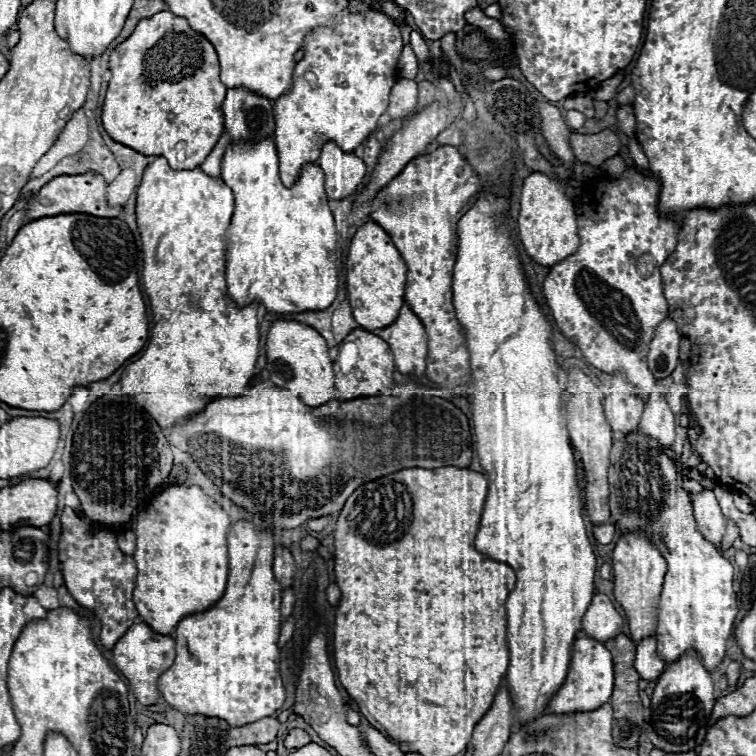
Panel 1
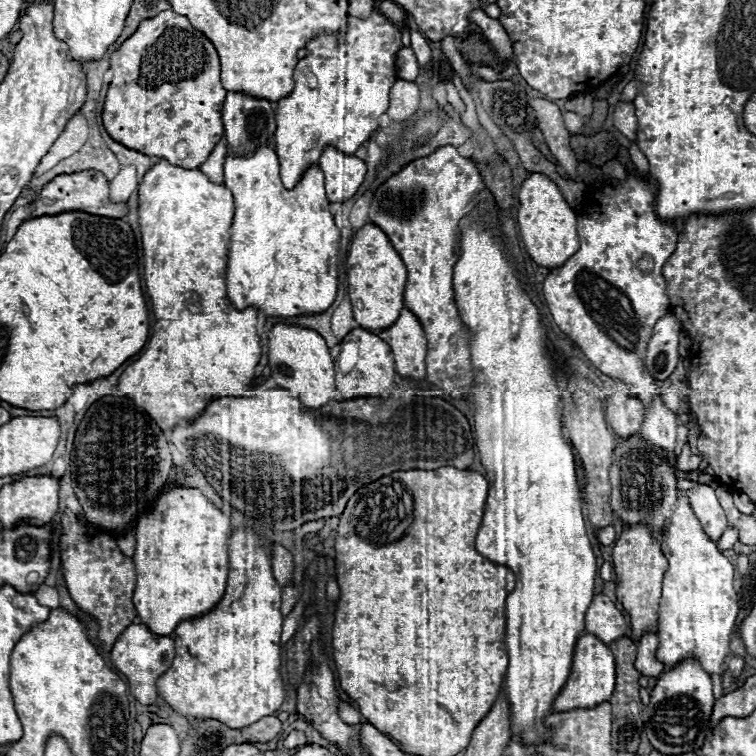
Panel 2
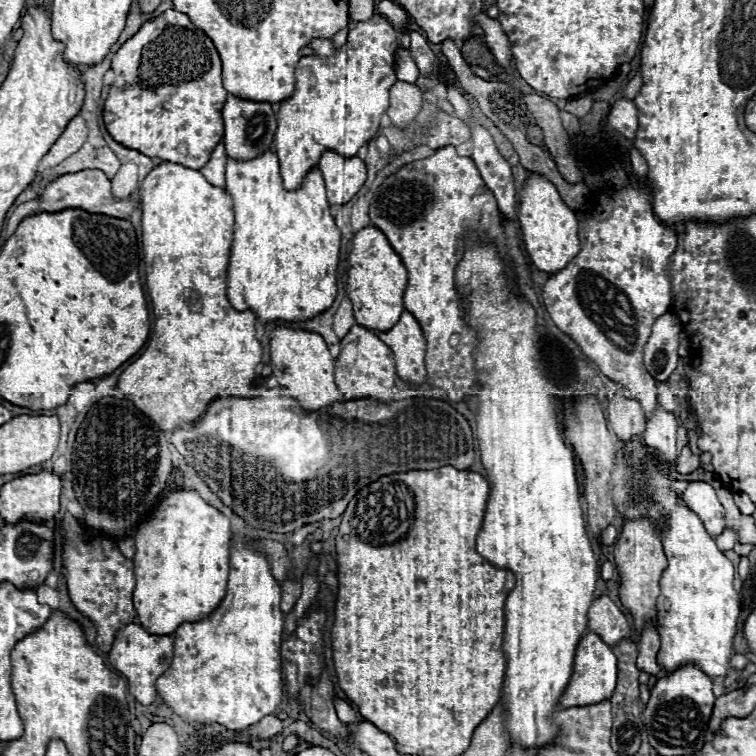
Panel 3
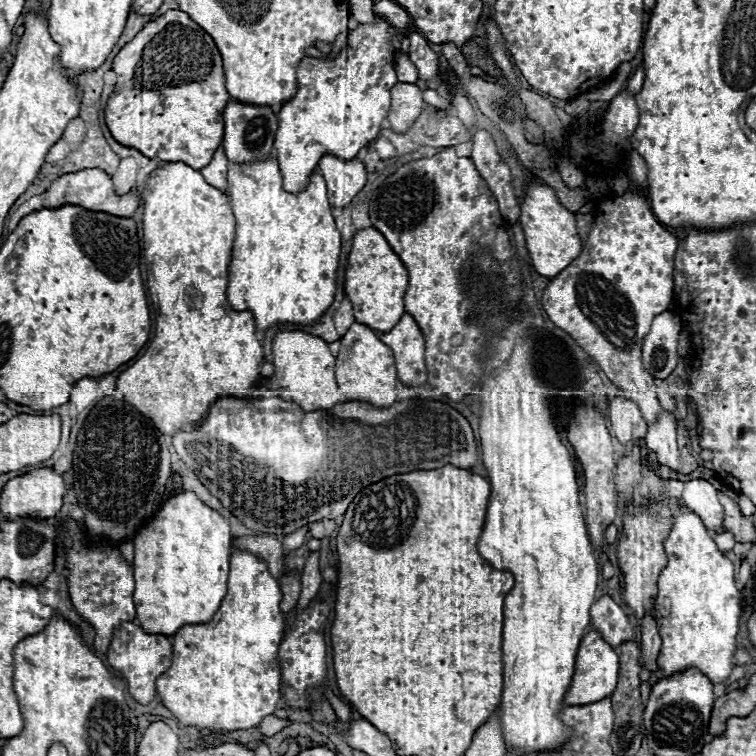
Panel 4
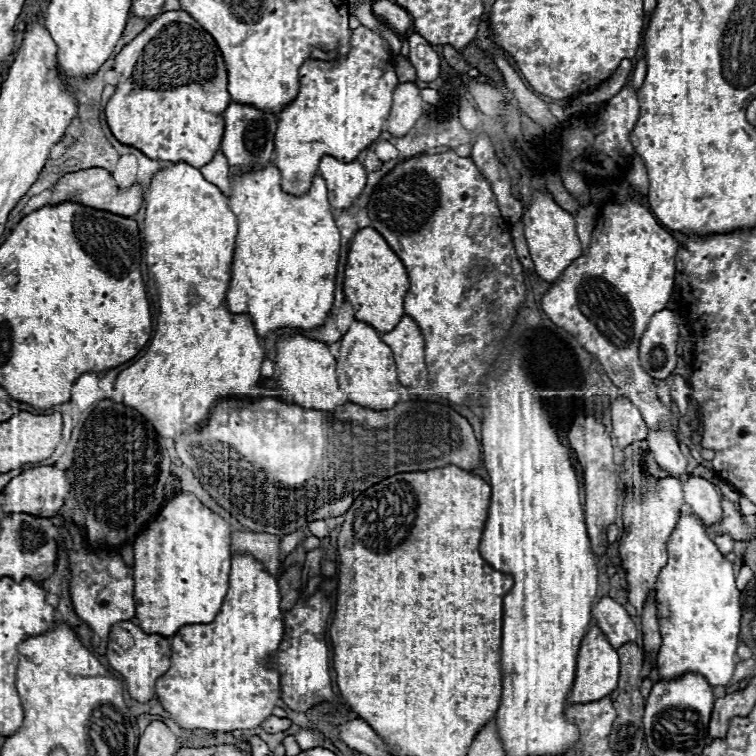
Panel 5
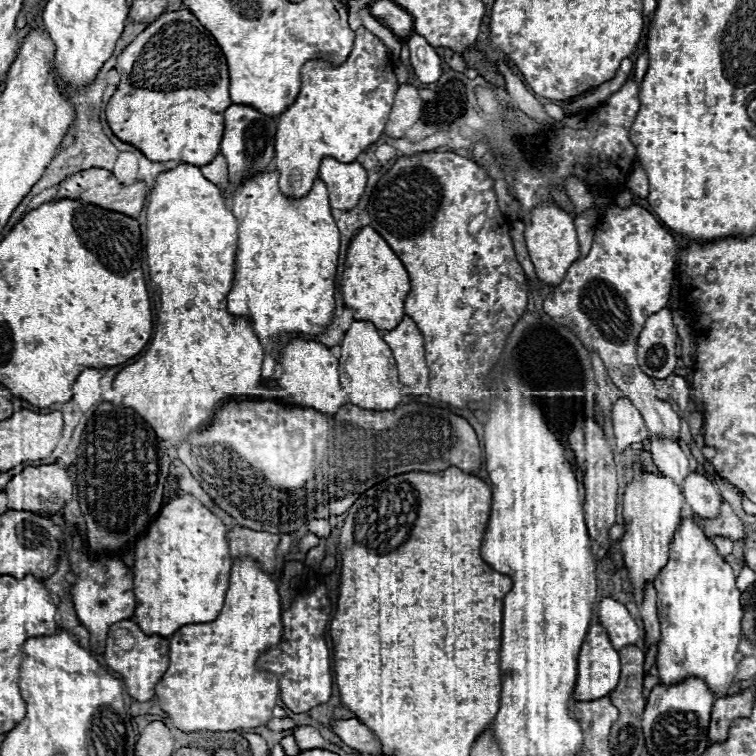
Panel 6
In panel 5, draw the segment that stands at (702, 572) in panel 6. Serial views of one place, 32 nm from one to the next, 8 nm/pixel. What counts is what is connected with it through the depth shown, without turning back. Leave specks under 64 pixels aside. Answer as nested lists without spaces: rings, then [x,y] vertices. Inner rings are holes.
[[[680,514],[678,524],[666,542],[668,564],[662,568],[656,582],[656,614],[662,634],[662,646],[658,652],[658,670],[662,680],[672,680],[686,672],[702,674],[712,686],[728,686],[734,666],[736,666],[736,648],[740,632],[740,590],[734,584],[732,562],[718,552],[712,538],[706,534],[706,526],[696,514]]]

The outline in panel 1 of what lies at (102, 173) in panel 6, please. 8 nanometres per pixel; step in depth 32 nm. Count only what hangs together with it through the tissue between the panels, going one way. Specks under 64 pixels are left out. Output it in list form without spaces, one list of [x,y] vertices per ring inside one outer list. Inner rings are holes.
[[[86,172],[86,174],[78,174],[78,176],[58,176],[58,178],[50,180],[46,186],[42,186],[40,192],[36,192],[32,196],[32,200],[26,204],[24,222],[44,218],[44,216],[76,214],[76,212],[84,212],[84,214],[92,214],[92,216],[100,216],[100,218],[116,218],[122,212],[122,208],[110,208],[106,204],[106,182],[102,180],[102,176],[98,176],[94,172]]]

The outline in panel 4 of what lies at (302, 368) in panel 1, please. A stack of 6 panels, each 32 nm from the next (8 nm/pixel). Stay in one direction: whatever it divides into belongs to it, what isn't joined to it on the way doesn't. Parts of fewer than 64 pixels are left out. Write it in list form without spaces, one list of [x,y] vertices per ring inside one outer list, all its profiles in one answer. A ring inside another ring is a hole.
[[[278,330],[272,340],[274,378],[278,380],[278,386],[286,390],[304,410],[326,410],[334,404],[346,402],[334,380],[334,362],[336,358],[330,354],[328,344],[318,336],[300,330]]]

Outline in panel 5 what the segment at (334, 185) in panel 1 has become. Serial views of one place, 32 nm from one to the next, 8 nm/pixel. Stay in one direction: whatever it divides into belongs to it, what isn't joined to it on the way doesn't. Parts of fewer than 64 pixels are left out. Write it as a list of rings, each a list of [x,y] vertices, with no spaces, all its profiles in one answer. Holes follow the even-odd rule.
[[[324,156],[320,160],[320,176],[328,184],[330,206],[340,210],[350,208],[366,186],[366,170],[358,160],[340,162],[332,156]]]

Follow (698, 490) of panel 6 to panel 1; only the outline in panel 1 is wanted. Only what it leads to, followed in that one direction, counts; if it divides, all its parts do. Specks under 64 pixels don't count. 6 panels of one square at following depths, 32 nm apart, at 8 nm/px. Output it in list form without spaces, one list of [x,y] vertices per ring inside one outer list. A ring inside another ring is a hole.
[[[704,488],[698,494],[690,494],[692,496],[692,504],[694,504],[694,518],[696,518],[696,526],[702,532],[702,536],[712,542],[716,548],[722,548],[722,538],[726,532],[726,520],[724,514],[714,498],[714,492]]]

